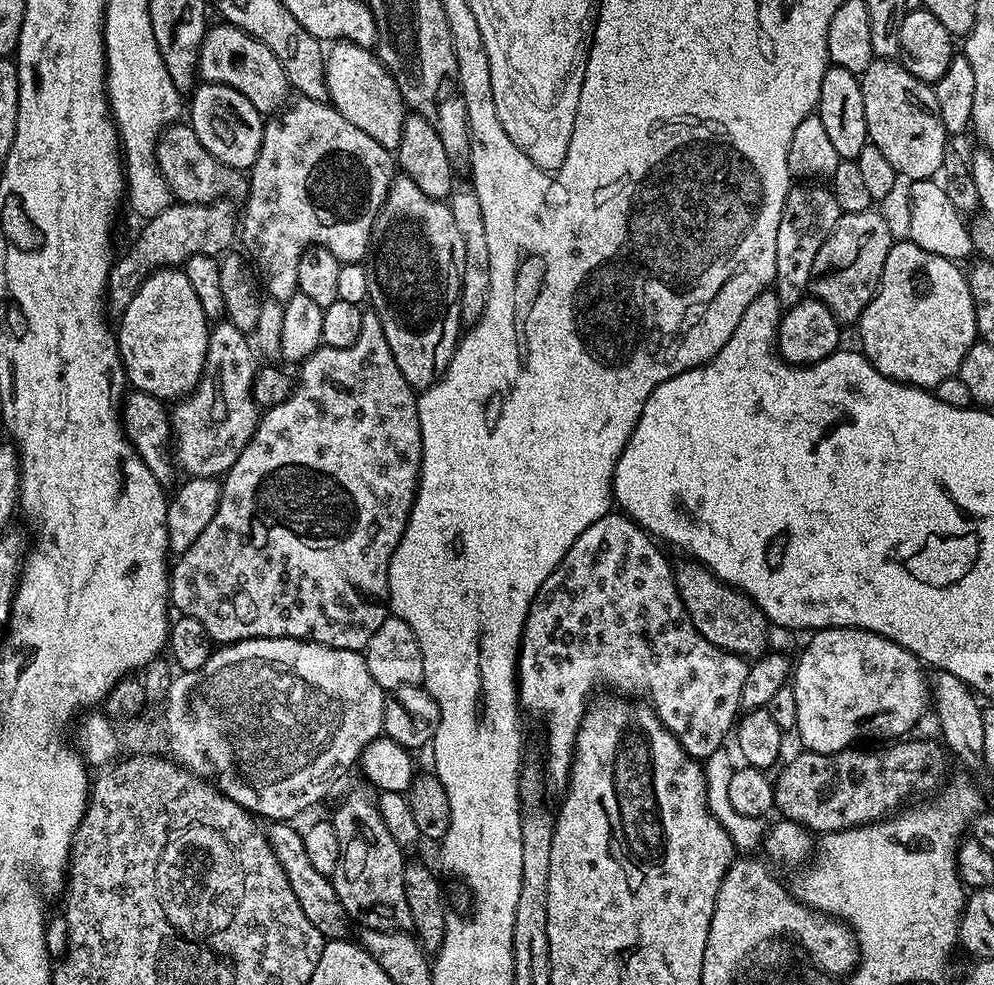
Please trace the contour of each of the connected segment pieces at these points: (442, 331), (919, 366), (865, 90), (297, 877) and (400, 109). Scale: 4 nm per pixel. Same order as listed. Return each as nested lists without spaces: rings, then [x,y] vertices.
[[[397,175],[386,194],[386,202],[372,223],[372,243],[368,246],[365,276],[371,311],[382,322],[382,330],[386,330],[386,342],[390,342],[402,378],[406,378],[414,390],[426,389],[443,376],[462,335],[460,269],[463,258],[462,234],[458,234],[458,225],[447,203],[422,194],[408,176]]]
[[[910,239],[893,243],[890,254],[886,254],[886,266],[882,266],[882,278],[874,298],[859,318],[862,351],[868,361],[886,378],[899,384],[910,384],[913,388],[934,390],[942,378],[959,373],[966,350],[977,343],[976,311],[970,294],[967,275],[960,272],[961,265],[922,250]]]
[[[874,58],[859,78],[870,143],[882,150],[897,177],[908,182],[933,179],[941,171],[944,152],[950,144],[949,134],[942,126],[942,114],[938,114],[935,87],[914,78],[896,60]]]
[[[272,822],[266,828],[270,846],[278,862],[282,862],[282,868],[286,870],[286,880],[290,882],[290,890],[294,890],[294,898],[298,898],[298,906],[302,906],[302,914],[306,914],[306,918],[314,922],[314,926],[324,937],[328,940],[345,939],[349,935],[349,921],[346,919],[342,902],[334,890],[331,879],[318,874],[318,869],[310,862],[301,829],[292,827],[296,826],[288,822]]]
[[[349,40],[333,43],[324,57],[324,77],[328,100],[342,114],[342,118],[346,118],[346,122],[354,122],[358,130],[370,134],[374,142],[386,149],[394,150],[399,146],[406,105],[394,78],[373,49],[351,44]]]

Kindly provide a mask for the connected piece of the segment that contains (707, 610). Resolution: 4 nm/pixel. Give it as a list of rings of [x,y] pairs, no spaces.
[[[686,562],[682,568],[674,572],[674,586],[682,598],[687,616],[694,628],[712,645],[724,652],[732,652],[747,659],[755,659],[767,651],[767,634],[770,622],[757,606],[756,602],[744,592],[725,584],[713,575],[708,568],[695,562]]]

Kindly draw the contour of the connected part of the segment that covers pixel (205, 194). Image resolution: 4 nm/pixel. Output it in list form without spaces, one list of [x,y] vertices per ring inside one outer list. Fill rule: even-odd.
[[[177,122],[164,129],[160,141],[156,143],[156,157],[162,170],[162,178],[166,178],[173,197],[179,203],[214,204],[218,200],[232,198],[235,192],[245,191],[245,173],[241,169],[218,162],[218,158],[214,158],[214,154],[210,154],[210,150],[206,150],[206,146],[198,142],[191,123]]]

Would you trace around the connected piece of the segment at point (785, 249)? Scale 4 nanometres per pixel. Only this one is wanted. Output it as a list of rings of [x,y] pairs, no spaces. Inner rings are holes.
[[[798,184],[800,186],[791,187],[788,191],[787,200],[783,206],[782,219],[778,224],[777,249],[775,250],[775,274],[776,276],[784,276],[784,280],[788,280],[788,284],[792,284],[792,288],[796,288],[796,292],[792,292],[792,296],[796,296],[798,301],[802,300],[809,289],[812,281],[812,270],[814,266],[815,255],[821,249],[821,244],[826,240],[829,233],[832,232],[834,226],[841,218],[841,210],[838,206],[837,199],[834,198],[831,189],[820,184]]]

